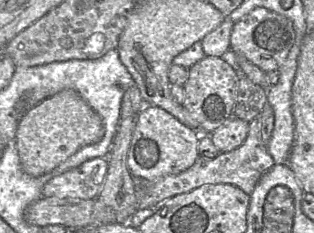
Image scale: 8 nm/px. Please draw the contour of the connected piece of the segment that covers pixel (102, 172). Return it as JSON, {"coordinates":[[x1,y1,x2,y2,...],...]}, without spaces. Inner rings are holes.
{"coordinates":[[105,157,87,160,49,180,42,190,42,197,92,199,96,198,105,180,108,161]]}

